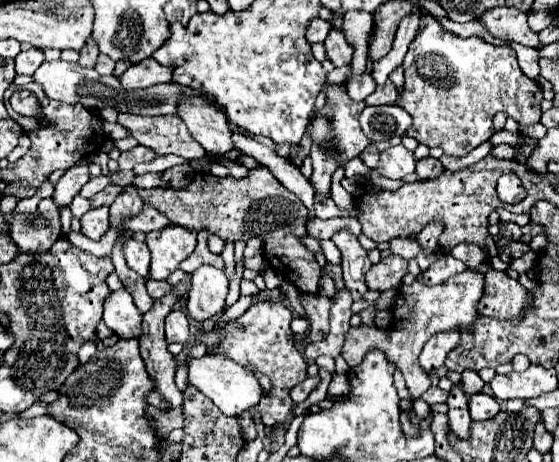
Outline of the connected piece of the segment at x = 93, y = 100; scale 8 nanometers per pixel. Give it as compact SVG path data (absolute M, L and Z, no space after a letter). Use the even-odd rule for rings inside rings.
M54 60L54 62L42 62L40 68L34 72L34 82L44 88L44 94L52 100L66 102L66 104L84 104L88 108L114 108L118 112L134 112L134 114L174 114L176 112L176 102L182 92L196 94L196 90L180 86L176 82L168 84L158 84L150 86L144 90L134 90L134 92L124 92L116 76L100 76L96 70L82 68L80 64L70 64L64 60Z

